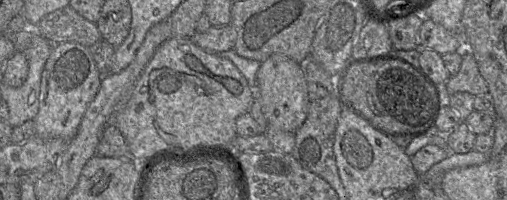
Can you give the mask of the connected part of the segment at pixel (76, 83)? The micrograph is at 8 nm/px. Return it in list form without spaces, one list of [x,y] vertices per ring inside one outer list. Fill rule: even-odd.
[[[75,42],[55,44],[41,77],[39,111],[33,119],[36,135],[42,138],[72,140],[78,132],[89,104],[102,82],[89,48]]]

